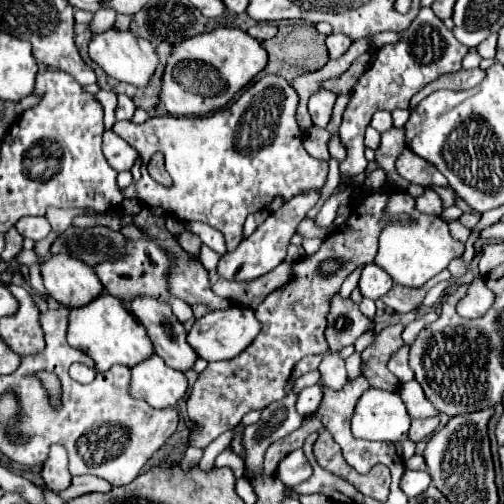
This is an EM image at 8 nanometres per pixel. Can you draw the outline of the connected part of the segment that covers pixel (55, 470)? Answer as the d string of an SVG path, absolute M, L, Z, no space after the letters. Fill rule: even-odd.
M53 445L49 459L43 465L43 479L53 493L59 493L71 485L71 475L67 471L67 451L61 445Z

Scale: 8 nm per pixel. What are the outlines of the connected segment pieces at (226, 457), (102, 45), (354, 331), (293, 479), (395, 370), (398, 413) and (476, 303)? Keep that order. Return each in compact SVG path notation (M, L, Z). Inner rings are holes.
M229 447L217 457L215 465L217 465L217 467L229 467L229 469L233 469L233 473L235 473L237 479L241 479L241 477L243 477L243 471L245 471L245 465L243 465L241 457L239 457L237 453L229 451Z
M111 27L103 33L97 33L93 35L91 43L89 43L89 57L103 67L103 71L117 79L117 81L125 81L125 83L131 83L135 87L145 87L149 77L153 75L159 59L151 47L149 41L145 39L139 39L137 35L133 35L133 31L121 31L117 27Z
M339 295L331 301L329 325L325 331L325 339L331 351L341 351L347 345L353 345L363 333L373 331L375 323L365 317L353 301L343 301Z
M302 449L295 450L287 455L279 463L279 469L277 469L277 477L289 487L295 487L295 485L307 481L311 475L313 475L313 469L311 469L309 461L305 459Z
M403 345L401 349L397 349L397 353L393 353L393 357L389 359L389 371L393 375L399 377L401 383L407 383L413 379L413 371L407 363L407 353L409 353L409 345Z
M367 389L353 415L353 433L371 441L403 441L409 431L409 413L399 393L383 389Z
M477 275L469 287L467 287L467 295L459 301L457 305L457 313L465 319L477 319L481 317L489 307L493 305L493 291L485 285L483 275Z

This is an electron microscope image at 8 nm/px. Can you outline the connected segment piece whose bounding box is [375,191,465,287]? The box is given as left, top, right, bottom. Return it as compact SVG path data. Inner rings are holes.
M407 191L393 193L389 197L389 207L387 209L393 215L407 213L407 215L415 217L415 221L417 221L415 225L387 225L381 233L381 237L379 237L379 251L377 251L375 263L381 269L385 269L397 285L421 287L431 277L441 273L449 265L451 259L463 255L465 247L451 237L447 223L441 217L421 213L415 207L415 199Z

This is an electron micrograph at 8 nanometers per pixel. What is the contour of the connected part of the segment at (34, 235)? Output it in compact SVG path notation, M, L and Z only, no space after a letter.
M21 217L21 221L17 221L15 227L23 237L29 237L33 241L41 241L51 231L51 225L45 217Z

